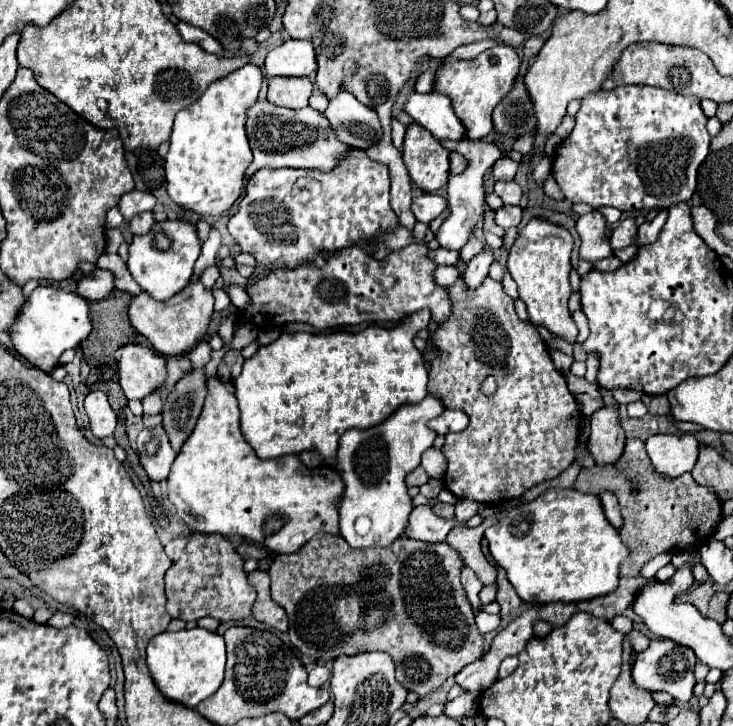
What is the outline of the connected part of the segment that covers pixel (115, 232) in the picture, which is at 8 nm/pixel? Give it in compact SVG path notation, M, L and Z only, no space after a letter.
M108 229L106 238L106 251L117 253L121 243L124 241L120 229Z

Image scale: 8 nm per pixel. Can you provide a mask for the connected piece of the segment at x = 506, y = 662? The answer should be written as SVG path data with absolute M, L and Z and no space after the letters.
M508 657L504 659L498 670L498 678L505 678L509 676L517 668L519 663L518 657Z

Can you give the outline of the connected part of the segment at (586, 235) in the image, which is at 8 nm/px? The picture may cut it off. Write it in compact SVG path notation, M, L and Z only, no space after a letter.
M592 210L578 218L576 230L580 234L580 258L586 262L596 262L600 258L612 258L614 252L606 240L606 218Z

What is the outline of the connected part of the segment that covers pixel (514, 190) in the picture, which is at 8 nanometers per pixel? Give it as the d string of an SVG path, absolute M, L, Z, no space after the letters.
M496 182L494 192L502 198L504 204L520 204L522 188L516 182Z

